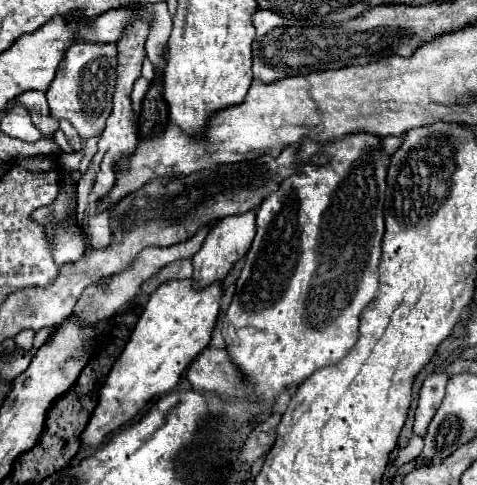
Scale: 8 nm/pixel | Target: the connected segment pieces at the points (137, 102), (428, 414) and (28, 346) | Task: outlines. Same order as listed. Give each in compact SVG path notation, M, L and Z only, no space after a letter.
M140 76L138 80L136 80L136 84L134 84L134 88L132 88L130 100L132 100L132 110L134 110L134 118L138 118L138 112L140 112L140 106L142 106L142 100L144 100L144 96L146 96L148 88L150 88L150 82L148 82L146 78L142 78L142 76Z
M434 372L428 374L428 378L424 380L422 388L420 388L420 398L418 398L418 408L416 408L416 420L414 420L414 432L424 436L426 428L436 412L436 408L442 404L444 392L446 392L446 382L448 376Z
M24 330L24 332L20 332L20 334L18 334L14 340L16 340L18 348L24 348L26 352L32 352L32 350L34 350L34 346L32 346L34 332L32 332L32 330Z

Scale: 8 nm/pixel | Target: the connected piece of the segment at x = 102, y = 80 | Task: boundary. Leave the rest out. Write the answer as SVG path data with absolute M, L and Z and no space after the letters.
M80 42L70 46L56 70L56 78L46 90L50 114L58 120L68 118L82 138L90 138L100 132L112 112L112 96L116 90L118 48L116 44Z

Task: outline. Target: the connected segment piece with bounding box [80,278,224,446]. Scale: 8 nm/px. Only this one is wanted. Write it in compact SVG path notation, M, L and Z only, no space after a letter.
M192 278L168 280L150 294L128 344L100 388L98 404L80 436L84 446L100 446L110 432L130 422L150 400L168 394L178 384L188 362L210 344L222 296L222 282L196 290Z

